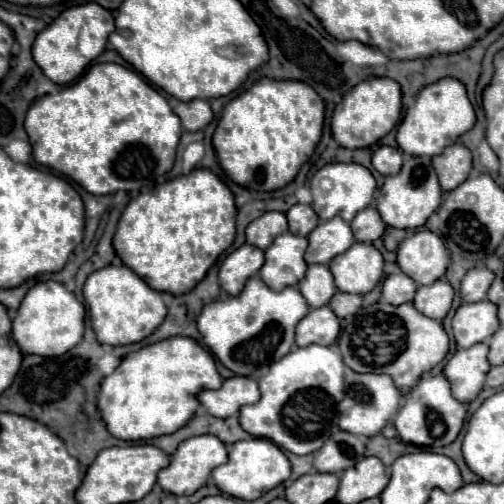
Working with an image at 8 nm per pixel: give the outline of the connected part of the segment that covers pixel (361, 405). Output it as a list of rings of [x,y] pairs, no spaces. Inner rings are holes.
[[[346,370],[346,396],[342,404],[338,404],[342,430],[356,436],[374,436],[396,414],[398,406],[400,406],[400,392],[390,380],[390,376],[382,376],[382,374],[362,376],[354,370]]]

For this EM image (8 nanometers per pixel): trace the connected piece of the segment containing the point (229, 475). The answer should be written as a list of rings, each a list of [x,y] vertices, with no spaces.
[[[242,440],[230,448],[228,462],[212,470],[212,478],[222,492],[240,500],[256,500],[262,496],[262,492],[268,492],[290,478],[290,462],[286,454],[268,440]]]

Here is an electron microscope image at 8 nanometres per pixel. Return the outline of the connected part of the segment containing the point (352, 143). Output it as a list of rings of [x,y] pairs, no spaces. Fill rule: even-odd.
[[[368,78],[356,84],[336,106],[330,128],[334,140],[344,148],[368,148],[384,138],[400,120],[400,84],[390,78]]]

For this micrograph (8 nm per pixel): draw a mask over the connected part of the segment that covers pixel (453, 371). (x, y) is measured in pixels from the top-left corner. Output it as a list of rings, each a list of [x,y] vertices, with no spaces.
[[[474,344],[472,348],[456,350],[444,366],[444,376],[452,386],[452,396],[458,402],[472,402],[484,386],[490,364],[486,360],[488,346]]]

